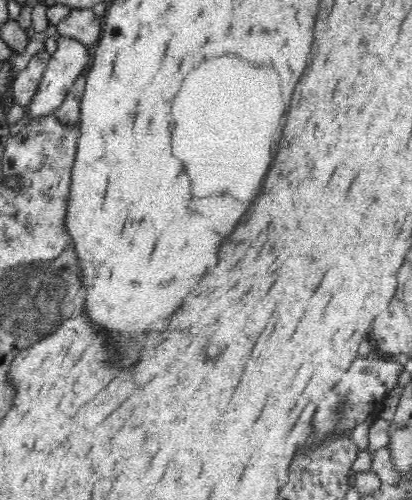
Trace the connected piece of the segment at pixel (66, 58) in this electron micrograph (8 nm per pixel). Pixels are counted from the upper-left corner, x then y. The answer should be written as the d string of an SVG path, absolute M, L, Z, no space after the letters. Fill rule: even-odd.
M59 32L55 36L56 50L48 60L41 83L31 102L31 109L28 109L31 116L50 115L50 109L54 110L61 104L68 88L91 64L92 46Z

